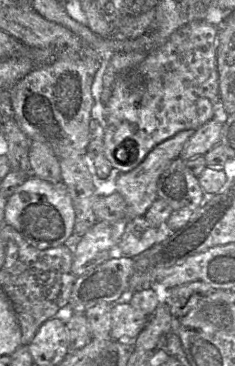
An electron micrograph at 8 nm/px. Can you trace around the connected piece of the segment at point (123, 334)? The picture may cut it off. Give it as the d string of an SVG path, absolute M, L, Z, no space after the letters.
M125 298L113 304L110 337L113 340L134 340L145 328L148 316L131 306Z

